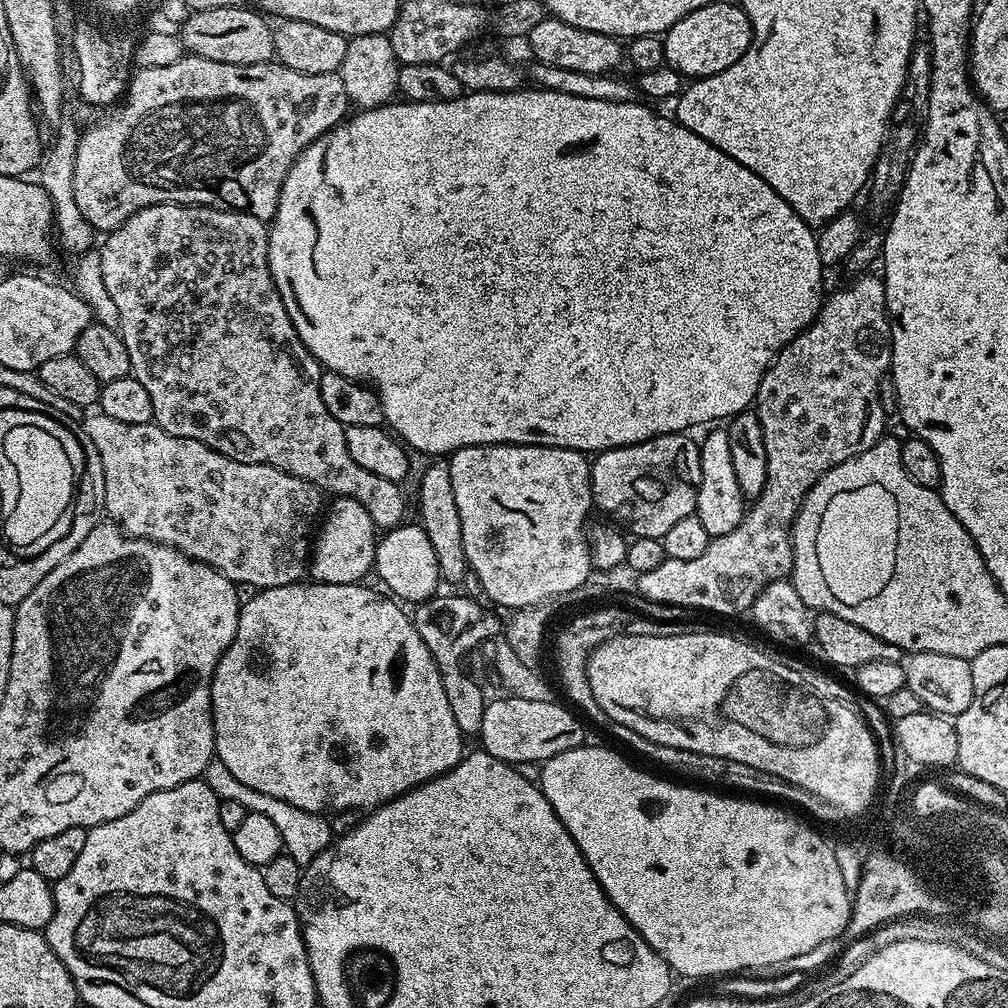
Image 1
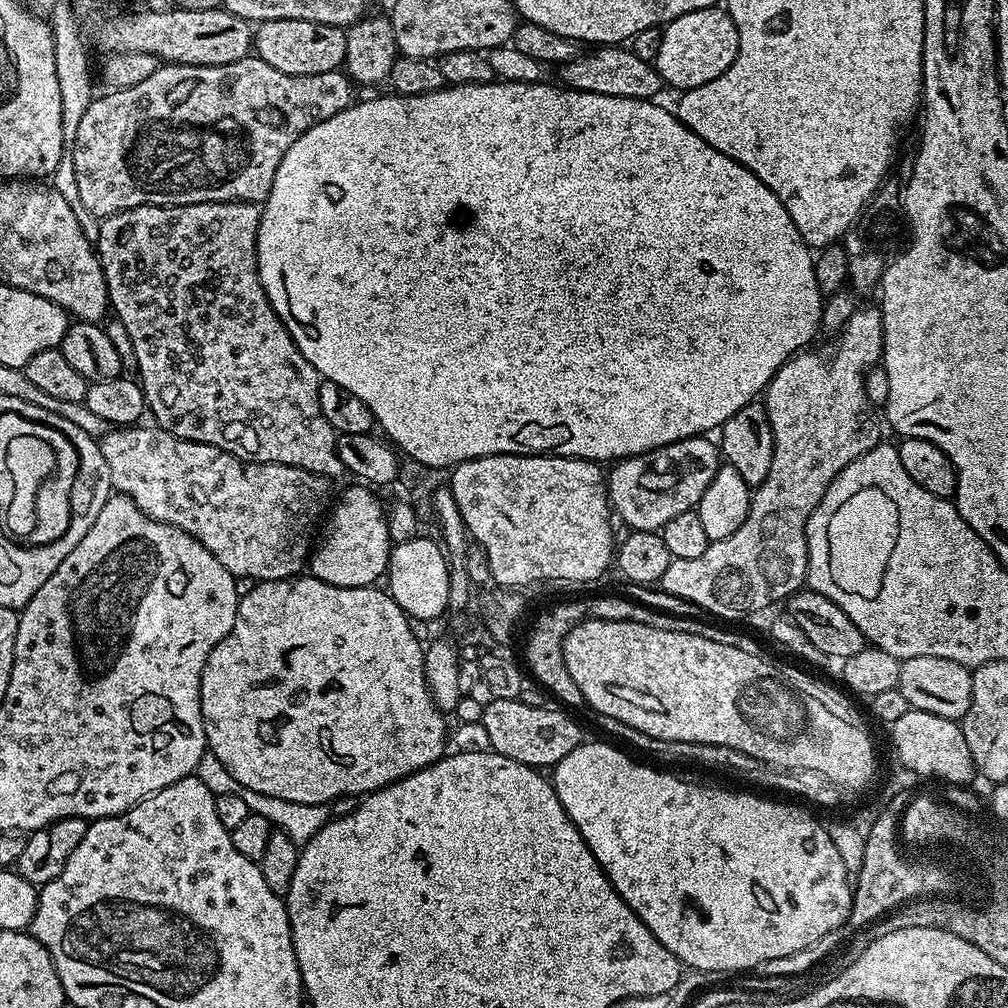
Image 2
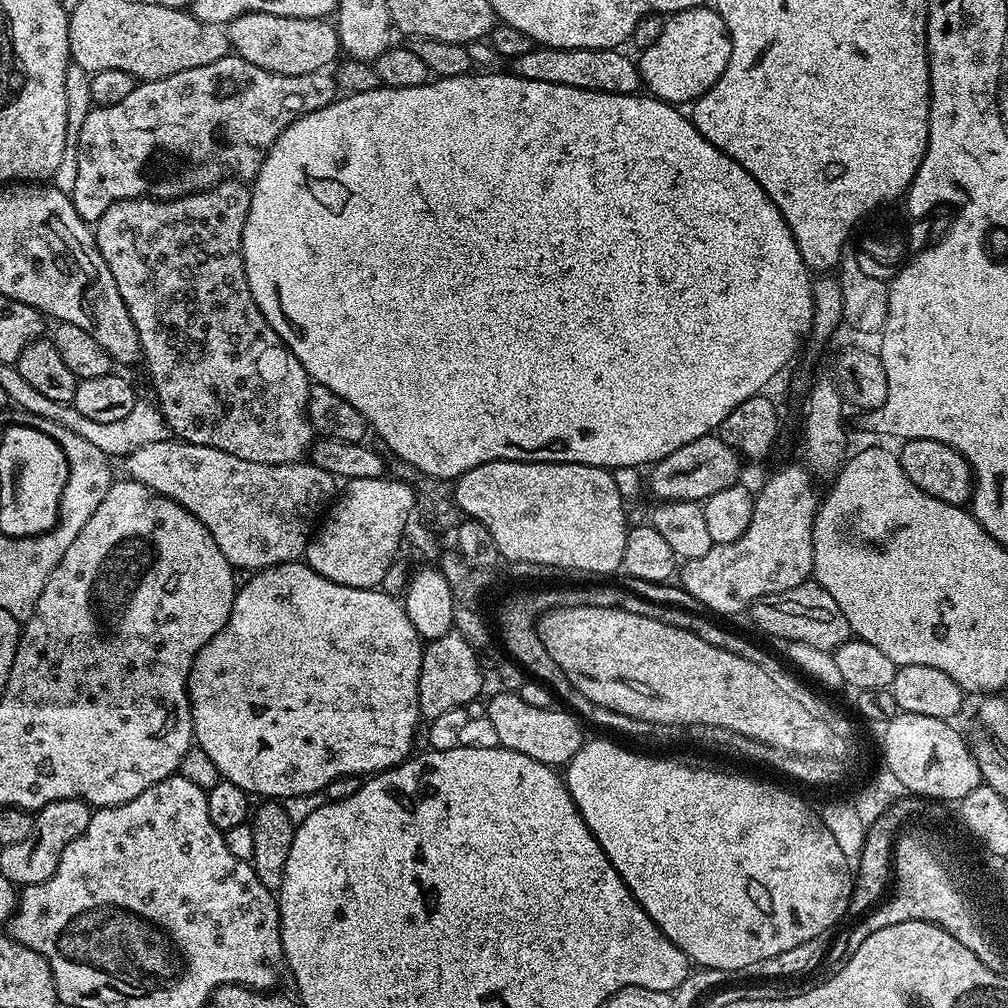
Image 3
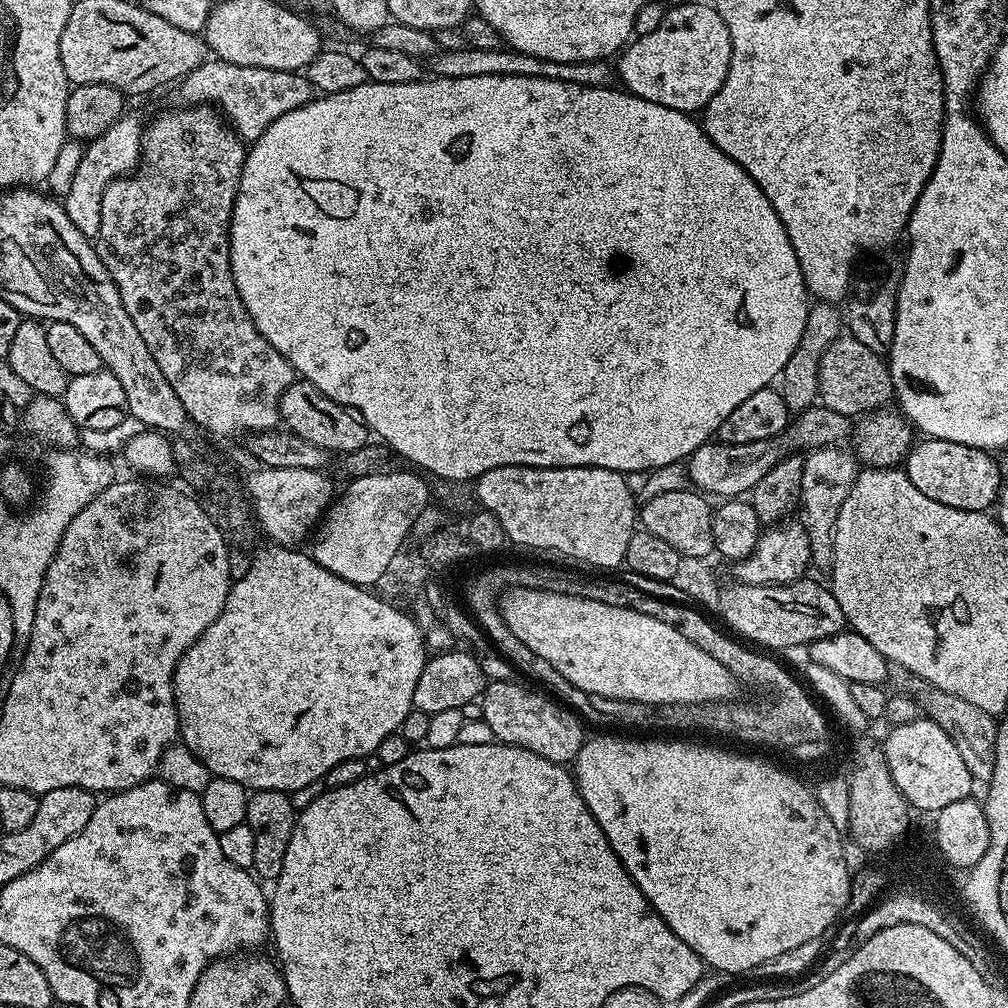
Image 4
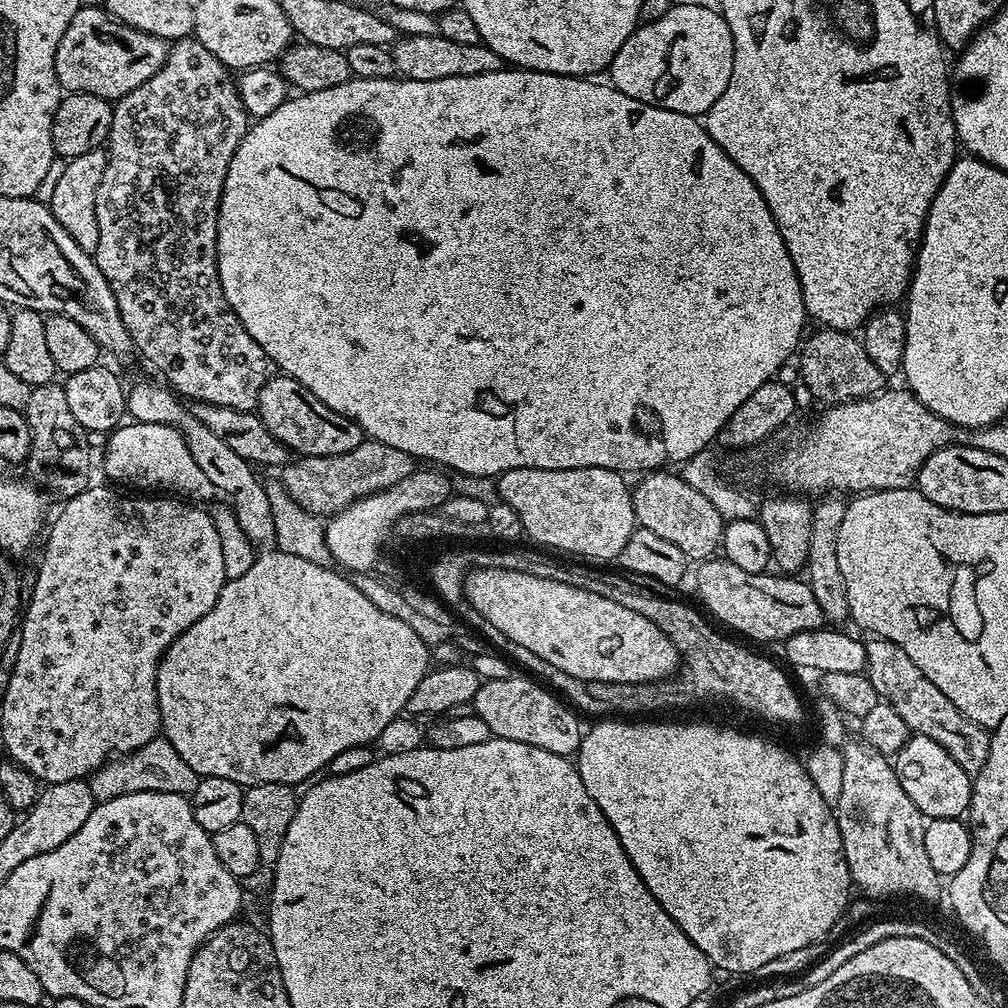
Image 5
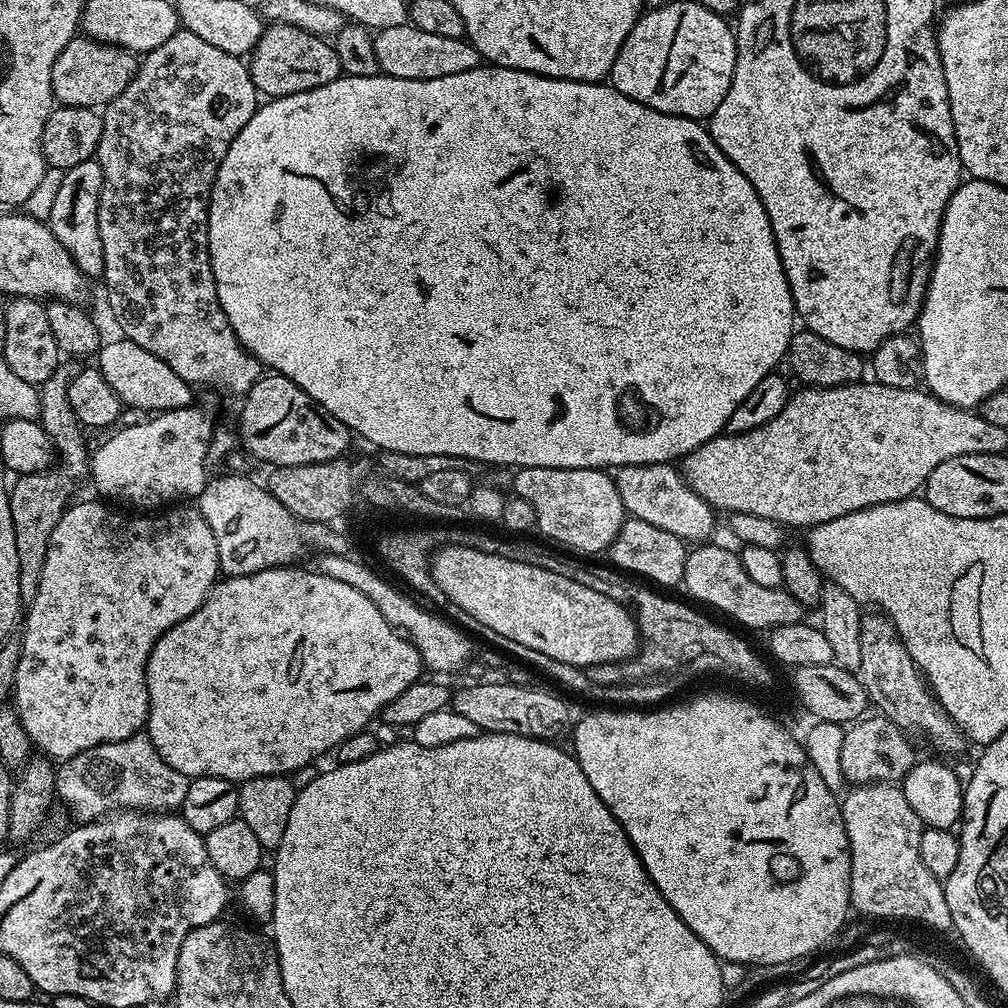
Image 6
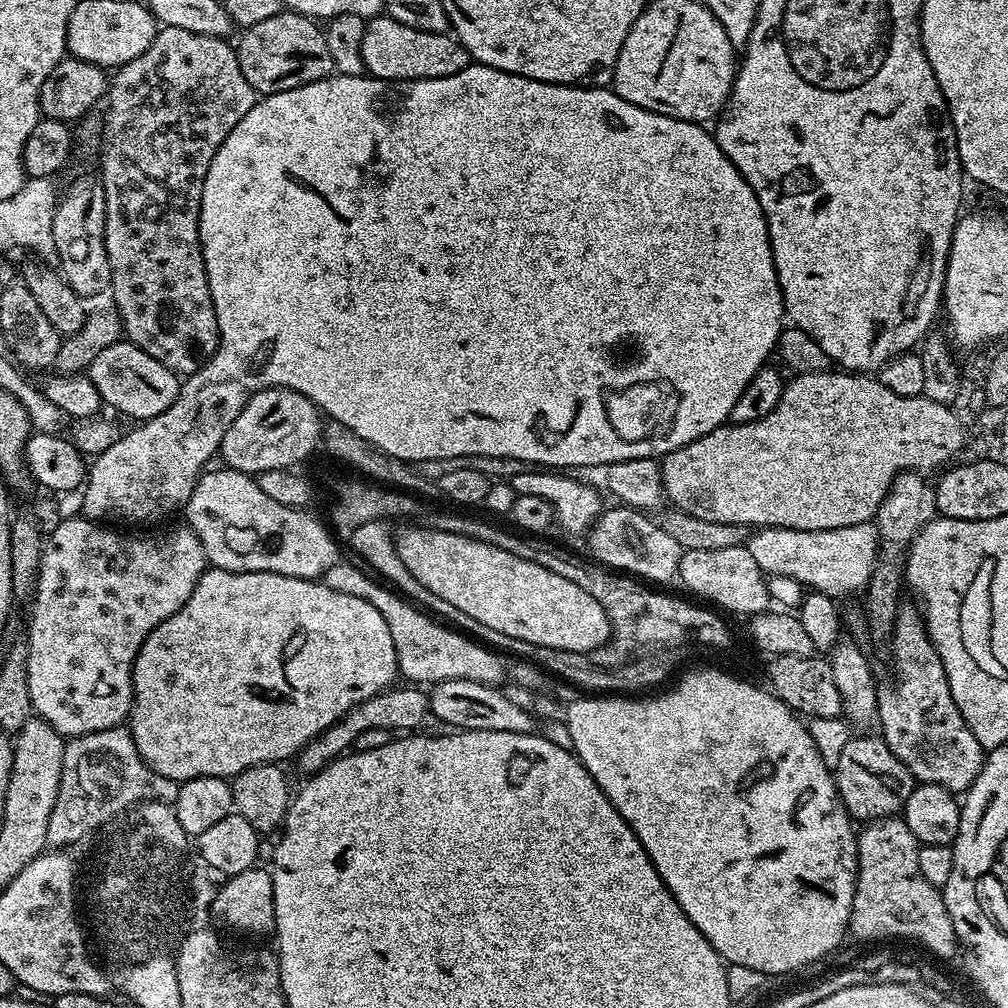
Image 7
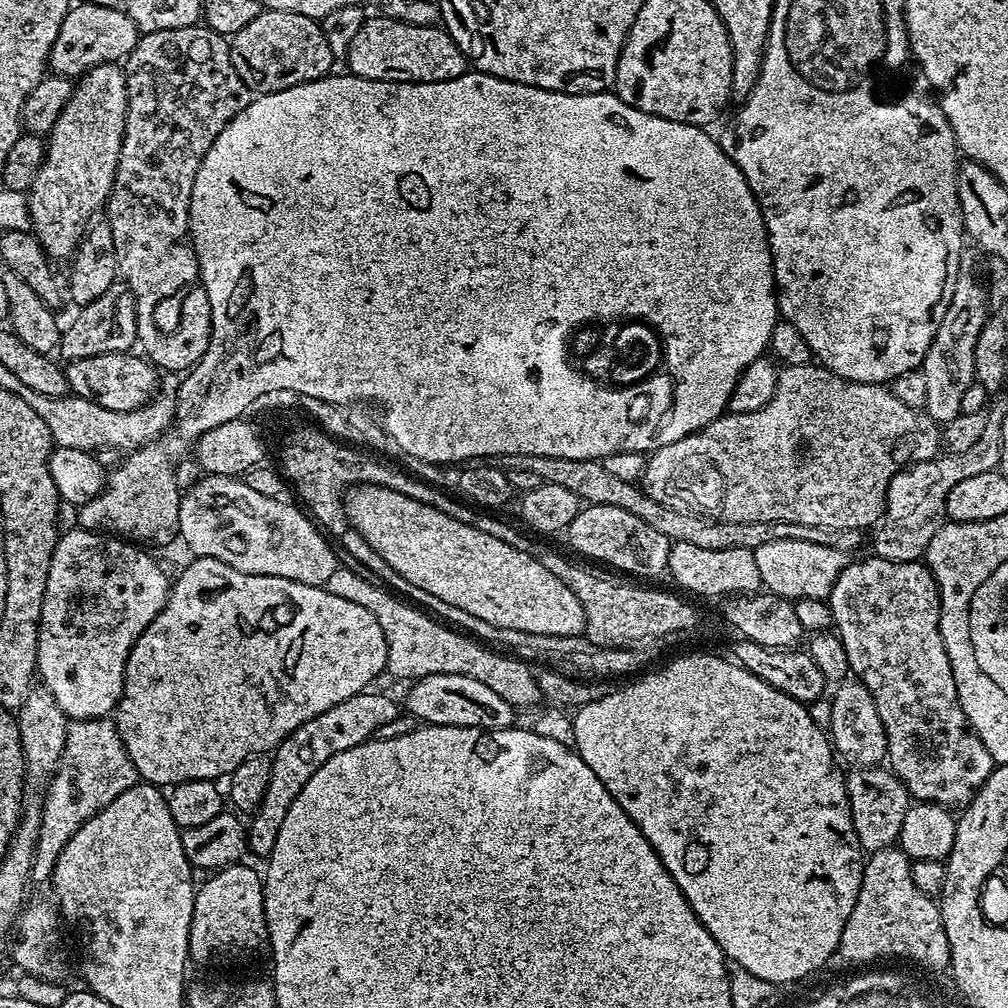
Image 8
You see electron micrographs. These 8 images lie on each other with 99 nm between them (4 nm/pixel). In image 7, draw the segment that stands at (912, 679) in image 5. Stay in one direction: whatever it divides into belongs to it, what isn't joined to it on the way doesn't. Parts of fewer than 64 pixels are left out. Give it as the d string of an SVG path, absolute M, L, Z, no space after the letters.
M919 471L900 472L891 484L881 506L876 511L875 526L880 538L880 559L877 559L875 570L864 589L864 612L868 620L871 636L876 640L887 641L896 624L896 614L901 603L900 590L904 588L903 573L894 564L891 558L900 557L908 550L913 538L929 523L935 519L936 492L935 487L926 482L925 476Z

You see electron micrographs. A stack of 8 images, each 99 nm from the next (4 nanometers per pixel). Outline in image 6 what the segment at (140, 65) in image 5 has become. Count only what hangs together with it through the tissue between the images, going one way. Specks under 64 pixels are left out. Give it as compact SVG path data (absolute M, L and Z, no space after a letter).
M77 34L73 36L70 42L66 42L66 46L62 50L62 54L58 54L58 58L52 67L52 98L57 105L65 108L95 108L103 109L111 100L118 98L118 94L122 94L122 90L126 90L126 86L130 86L130 82L134 78L138 60L133 53L119 48L113 44L103 44L90 37Z

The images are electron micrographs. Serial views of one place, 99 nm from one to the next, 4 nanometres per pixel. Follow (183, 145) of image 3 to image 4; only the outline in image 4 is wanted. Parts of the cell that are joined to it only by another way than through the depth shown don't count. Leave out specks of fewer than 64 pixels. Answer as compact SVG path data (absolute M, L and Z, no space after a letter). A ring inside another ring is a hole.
M205 59L179 85L188 106L212 106L222 110L229 125L245 142L258 139L282 114L298 110L314 98L314 89L303 71L266 70L254 66L234 66L225 60ZM120 116L114 126L110 126L98 138L87 141L82 162L78 162L78 171L74 182L70 182L67 192L63 193L62 203L70 222L78 226L82 235L95 238L100 235L100 211L102 194L106 186L117 178L123 178L139 165L142 159L142 123L136 116Z

